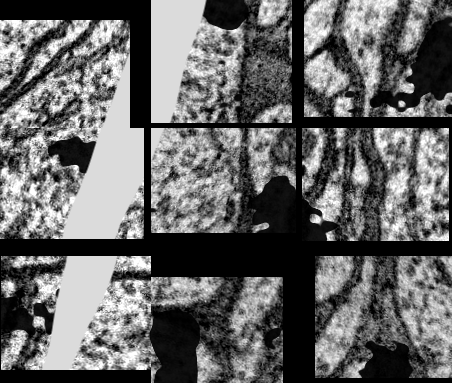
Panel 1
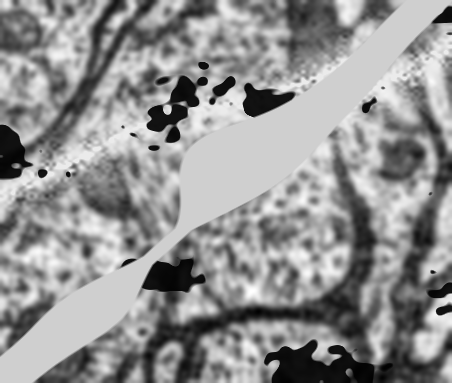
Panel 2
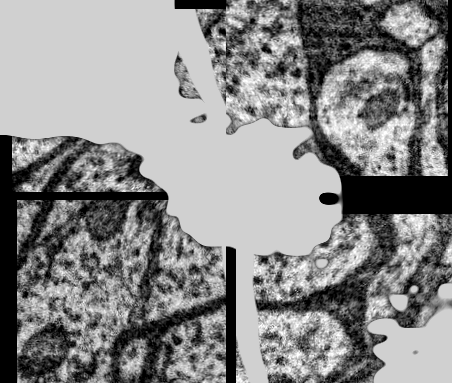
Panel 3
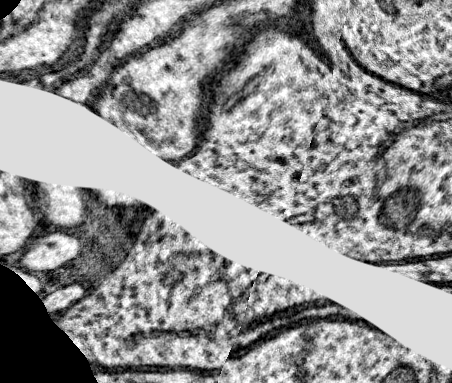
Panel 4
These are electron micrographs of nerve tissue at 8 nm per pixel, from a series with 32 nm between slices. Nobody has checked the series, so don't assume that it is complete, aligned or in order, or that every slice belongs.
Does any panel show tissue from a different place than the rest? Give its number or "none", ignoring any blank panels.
none

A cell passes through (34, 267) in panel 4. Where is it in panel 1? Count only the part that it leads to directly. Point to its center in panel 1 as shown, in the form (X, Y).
(316, 27)

